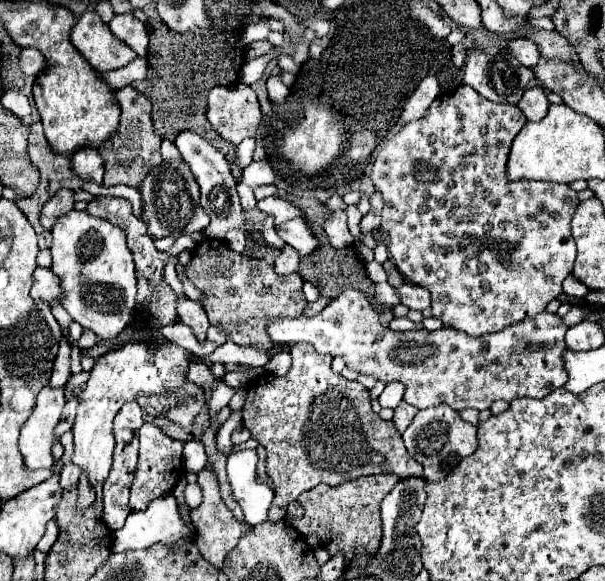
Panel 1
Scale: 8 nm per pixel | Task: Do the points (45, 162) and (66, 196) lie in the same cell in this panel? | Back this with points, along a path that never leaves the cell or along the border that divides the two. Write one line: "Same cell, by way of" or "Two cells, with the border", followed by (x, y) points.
Two cells, with the border (51, 230), (44, 228), (40, 222), (39, 217), (42, 208), (60, 188), (69, 188), (74, 191)

